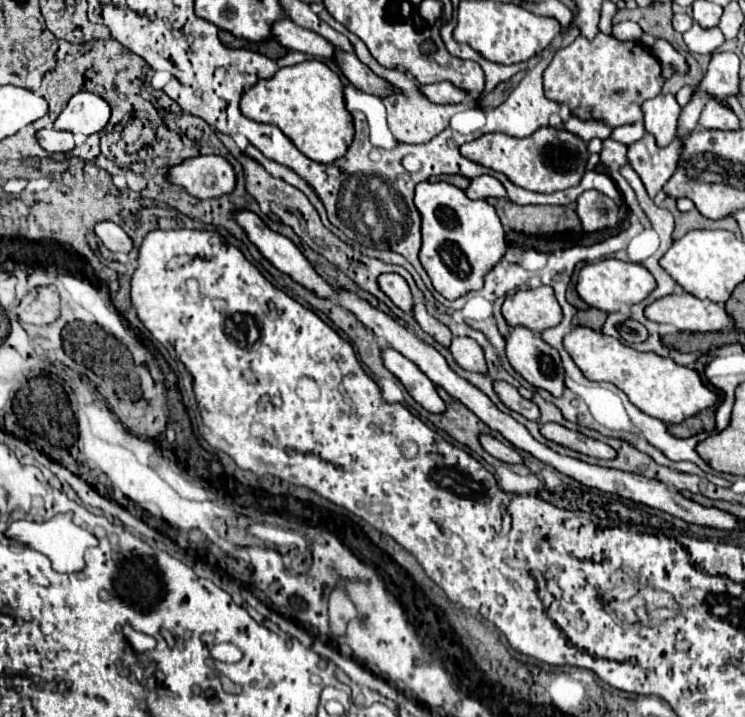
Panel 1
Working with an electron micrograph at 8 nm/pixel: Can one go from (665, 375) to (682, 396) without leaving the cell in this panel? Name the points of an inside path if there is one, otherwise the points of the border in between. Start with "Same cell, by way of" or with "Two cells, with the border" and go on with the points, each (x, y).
Same cell, by way of (673, 386)

